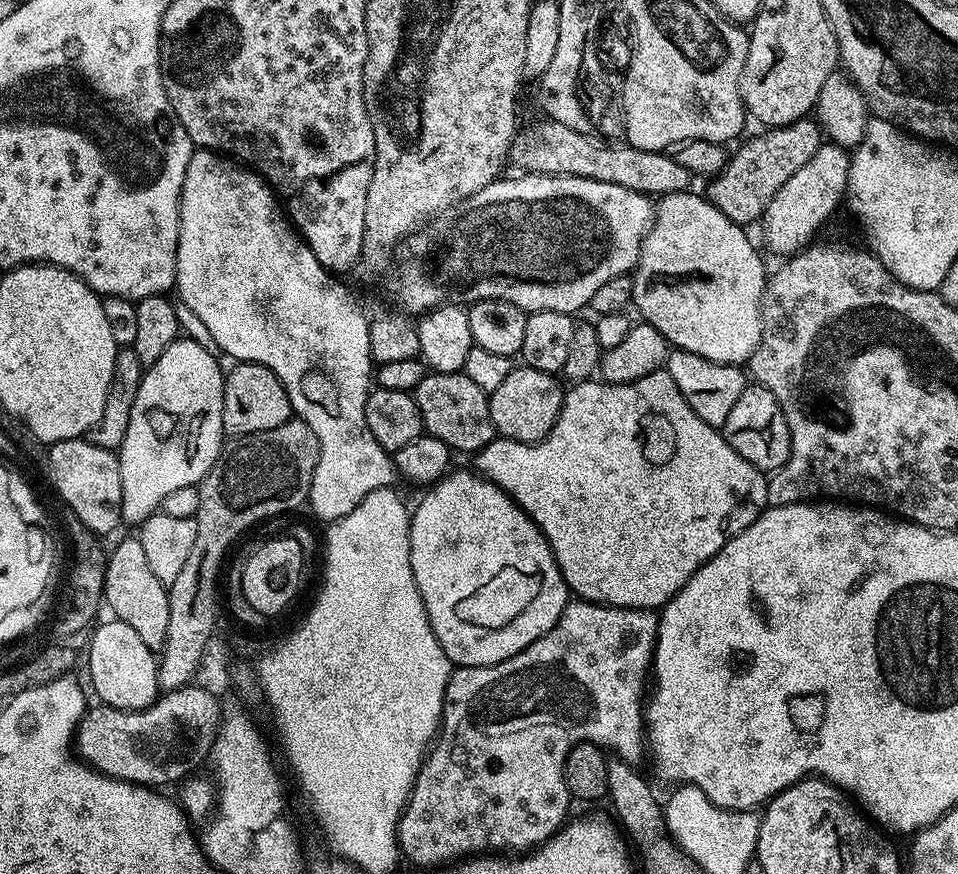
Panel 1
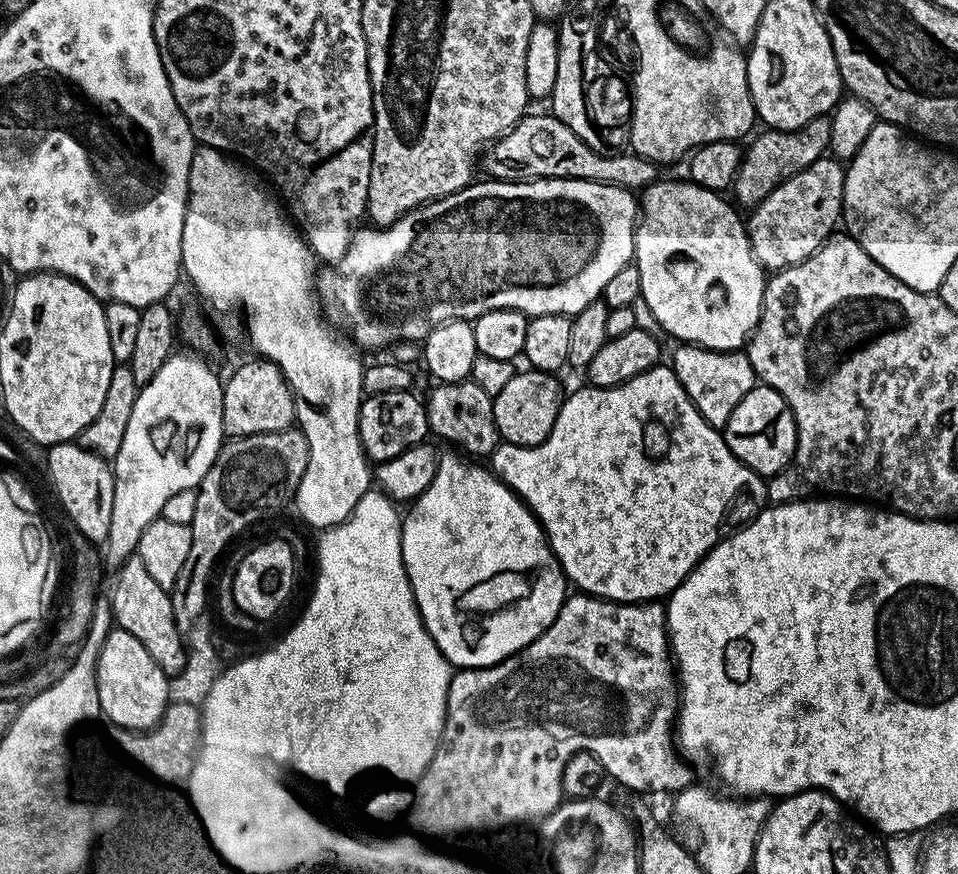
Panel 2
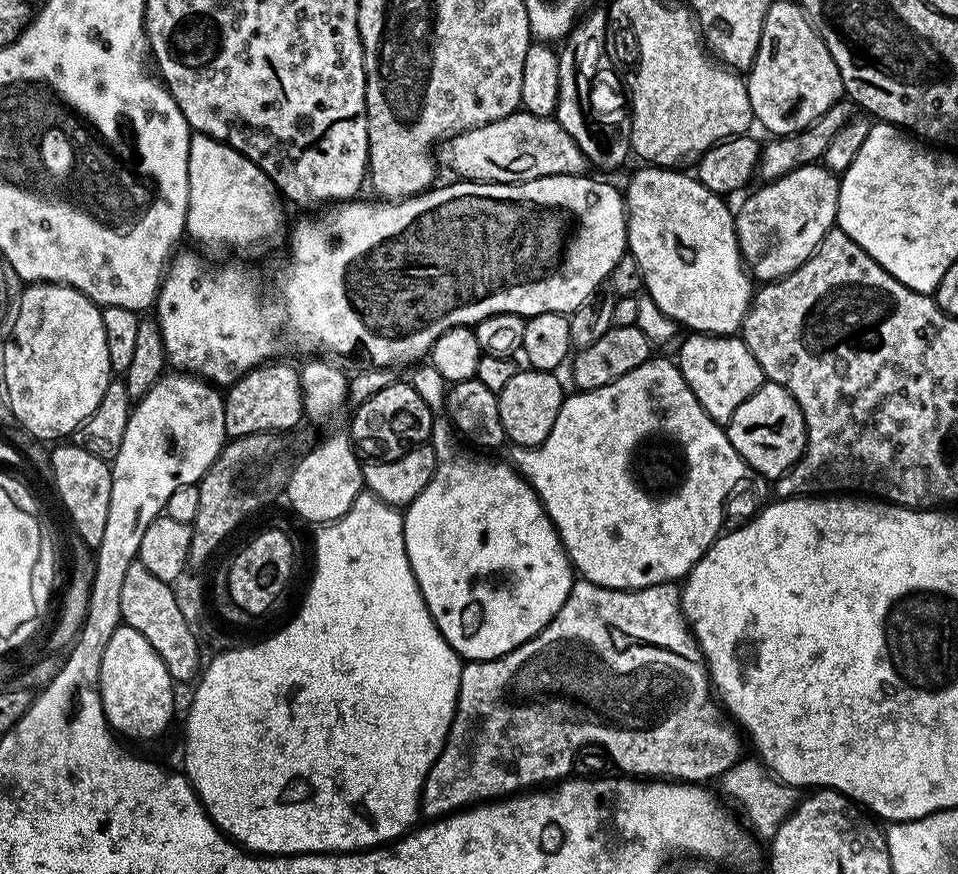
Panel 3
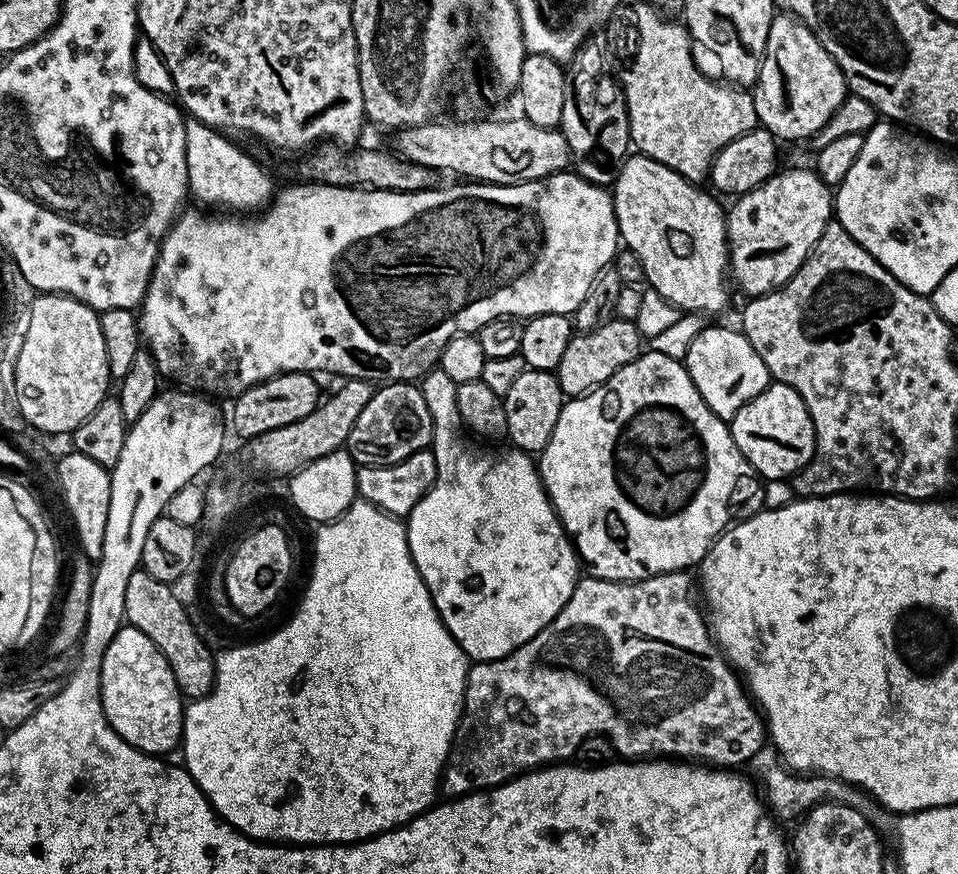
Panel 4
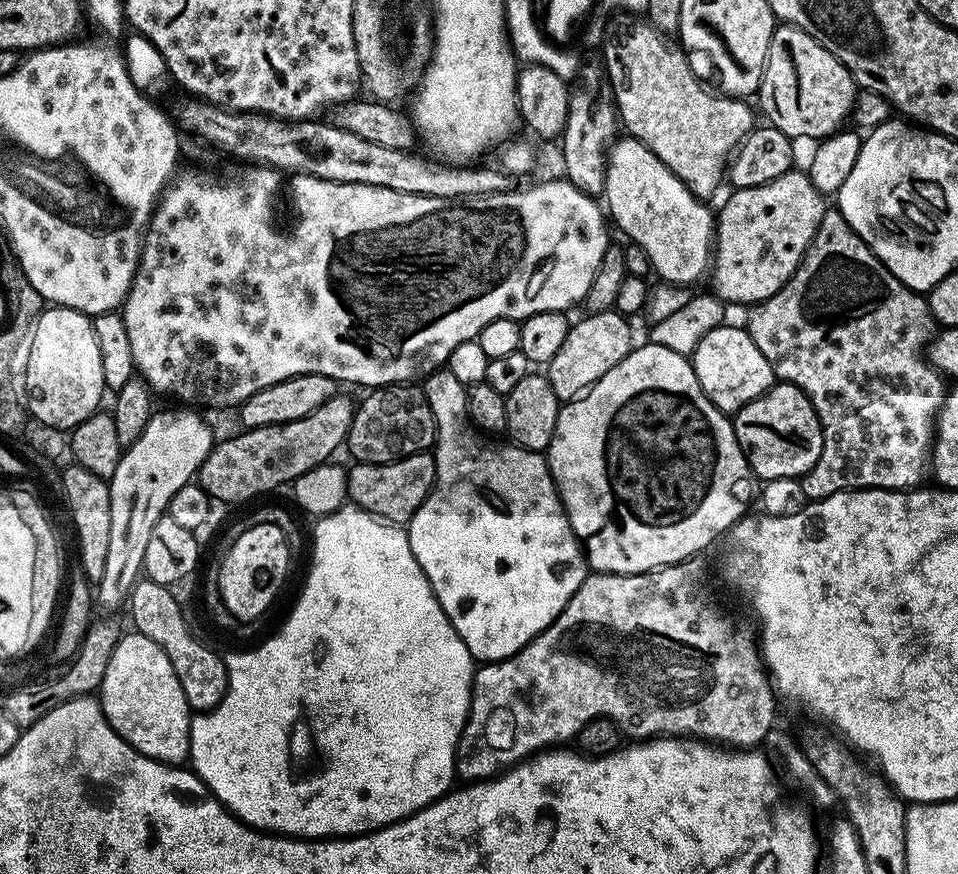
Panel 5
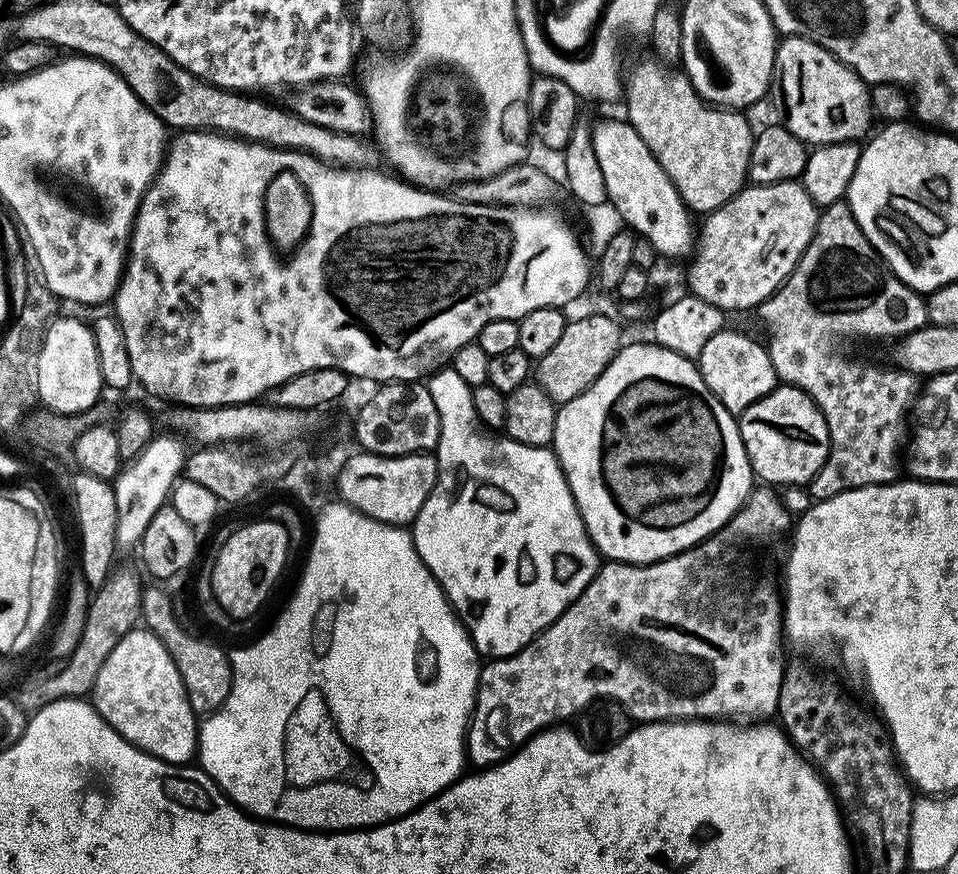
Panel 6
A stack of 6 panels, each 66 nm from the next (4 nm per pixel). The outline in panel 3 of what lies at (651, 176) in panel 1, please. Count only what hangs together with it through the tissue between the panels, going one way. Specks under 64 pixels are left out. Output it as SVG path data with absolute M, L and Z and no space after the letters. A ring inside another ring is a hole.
M523 110L510 113L498 122L471 128L456 136L449 136L438 148L438 160L462 180L476 180L479 184L521 184L547 176L578 176L589 167L578 142L552 116L535 116Z

